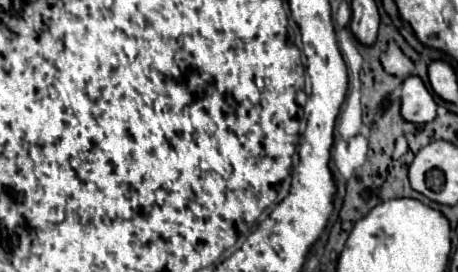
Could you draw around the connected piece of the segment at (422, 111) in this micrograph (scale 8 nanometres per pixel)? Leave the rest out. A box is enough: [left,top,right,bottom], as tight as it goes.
[402,77,436,123]

